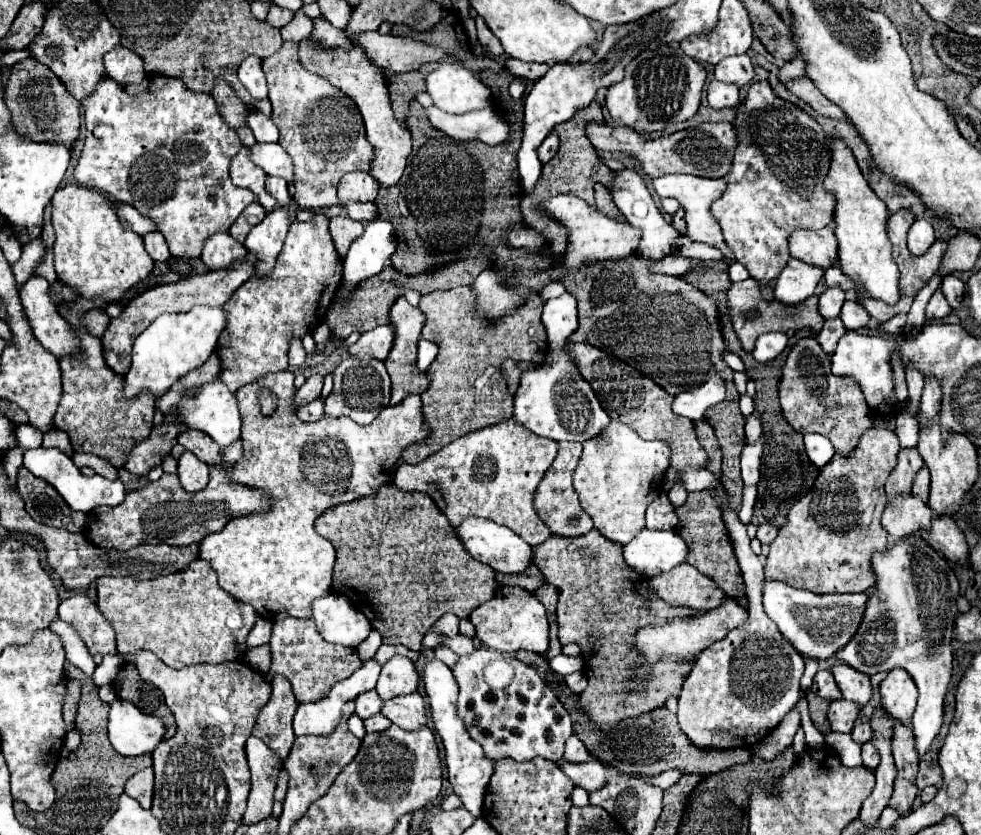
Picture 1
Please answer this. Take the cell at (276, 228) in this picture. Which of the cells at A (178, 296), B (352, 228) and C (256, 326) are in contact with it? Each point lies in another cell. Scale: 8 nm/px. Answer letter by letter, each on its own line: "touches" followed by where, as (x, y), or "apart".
A: touches (256, 260)
B: apart
C: touches (278, 254)

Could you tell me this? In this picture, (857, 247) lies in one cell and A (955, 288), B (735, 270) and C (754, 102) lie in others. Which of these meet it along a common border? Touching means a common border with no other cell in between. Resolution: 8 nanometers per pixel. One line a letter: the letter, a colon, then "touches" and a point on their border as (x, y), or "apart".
A: apart
B: apart
C: touches (825, 177)

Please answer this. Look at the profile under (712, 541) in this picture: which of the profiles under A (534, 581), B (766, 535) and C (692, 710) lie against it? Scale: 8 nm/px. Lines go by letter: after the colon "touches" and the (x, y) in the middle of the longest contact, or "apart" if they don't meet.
A: apart
B: apart
C: touches (726, 530)

